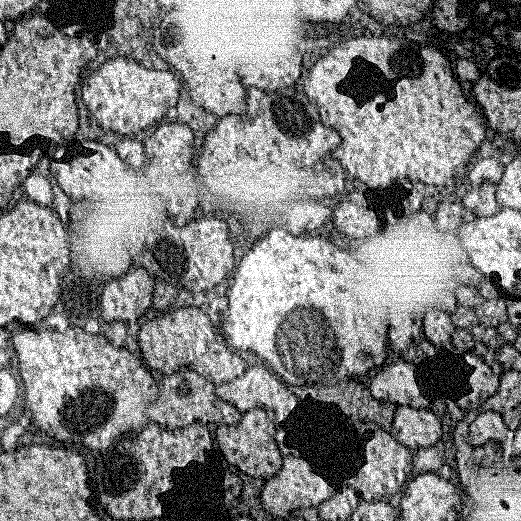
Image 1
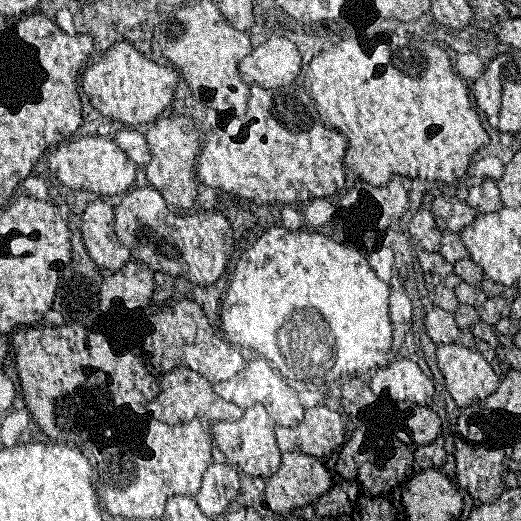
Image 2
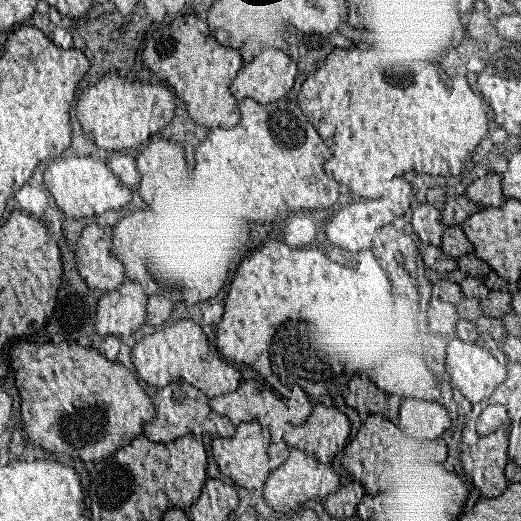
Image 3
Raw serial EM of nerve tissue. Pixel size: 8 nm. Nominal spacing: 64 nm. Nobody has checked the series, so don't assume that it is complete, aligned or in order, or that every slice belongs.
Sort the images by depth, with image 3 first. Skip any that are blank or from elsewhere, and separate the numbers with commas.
3, 1, 2

